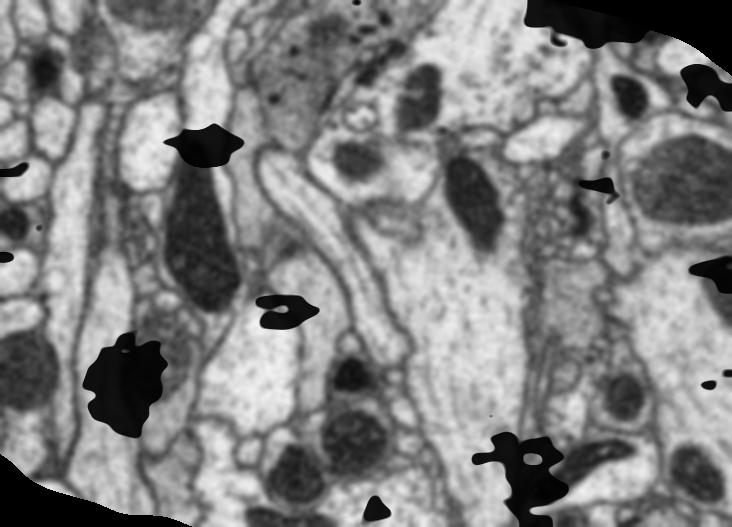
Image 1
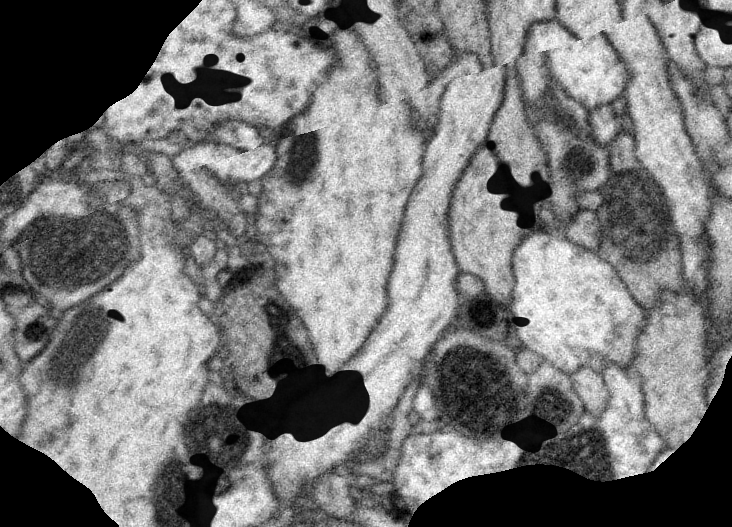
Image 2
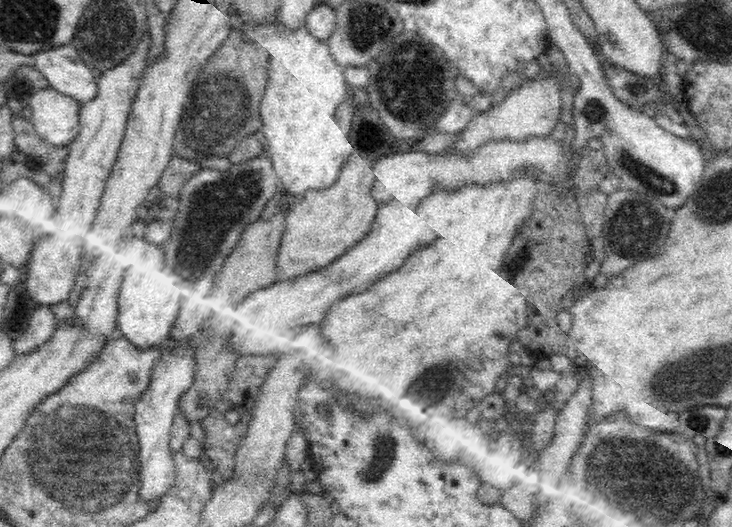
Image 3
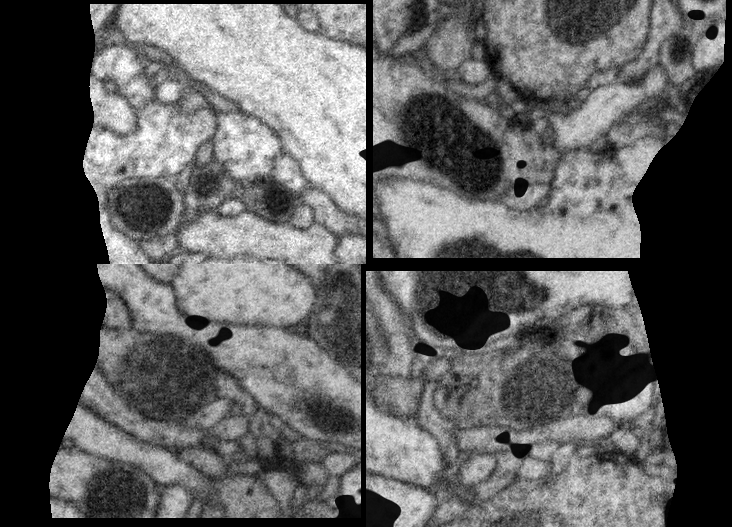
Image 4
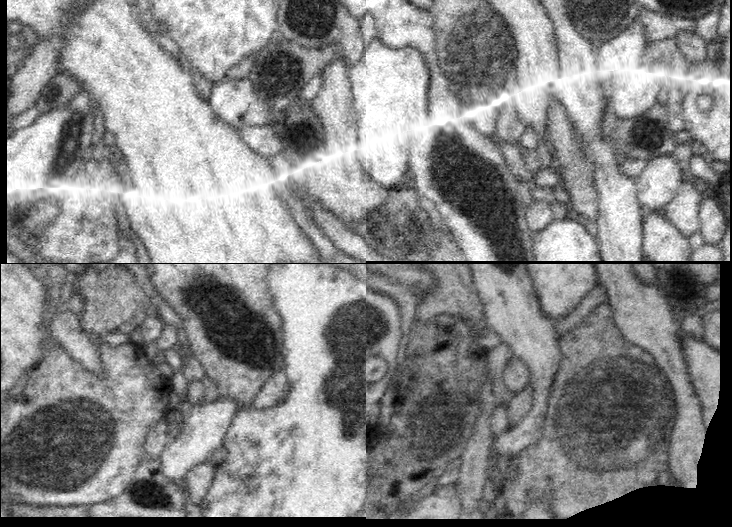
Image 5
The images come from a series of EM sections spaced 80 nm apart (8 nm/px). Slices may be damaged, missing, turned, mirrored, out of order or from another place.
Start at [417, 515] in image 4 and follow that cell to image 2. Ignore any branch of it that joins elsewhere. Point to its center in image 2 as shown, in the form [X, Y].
[584, 67]

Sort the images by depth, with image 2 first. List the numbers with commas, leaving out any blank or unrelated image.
2, 3, 1, 5, 4

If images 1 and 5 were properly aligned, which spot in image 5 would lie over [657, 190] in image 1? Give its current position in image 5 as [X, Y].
[85, 424]

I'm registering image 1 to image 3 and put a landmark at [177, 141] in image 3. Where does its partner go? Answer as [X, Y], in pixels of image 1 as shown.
[134, 302]

